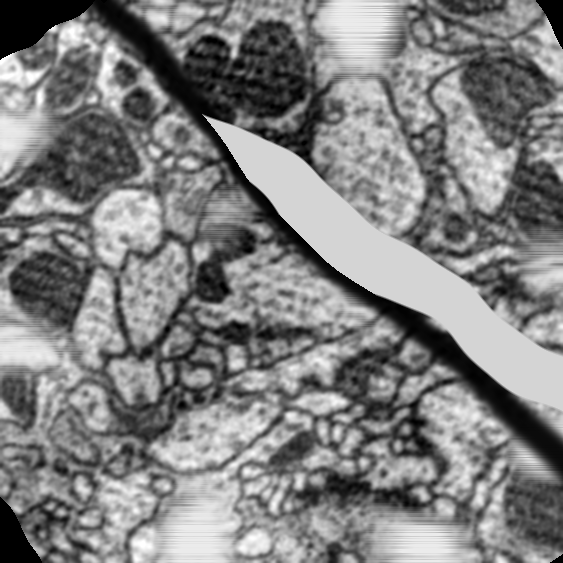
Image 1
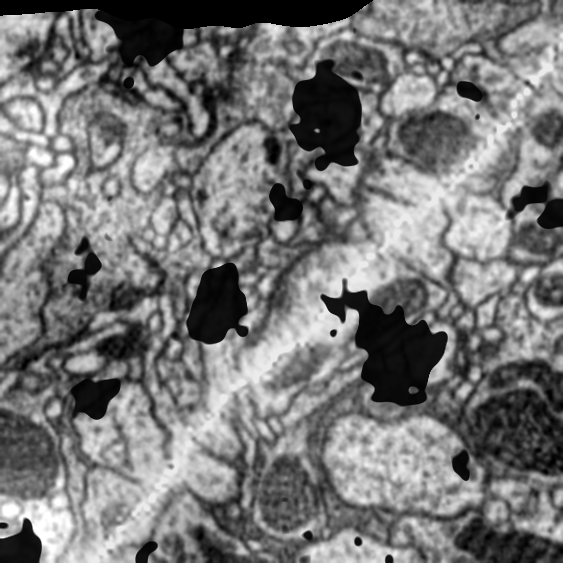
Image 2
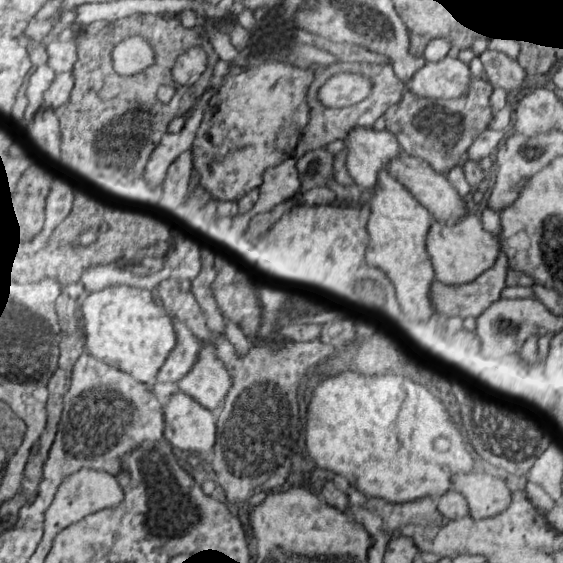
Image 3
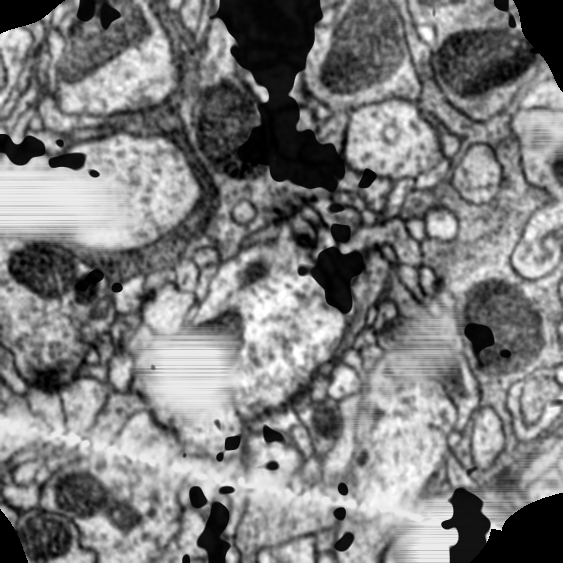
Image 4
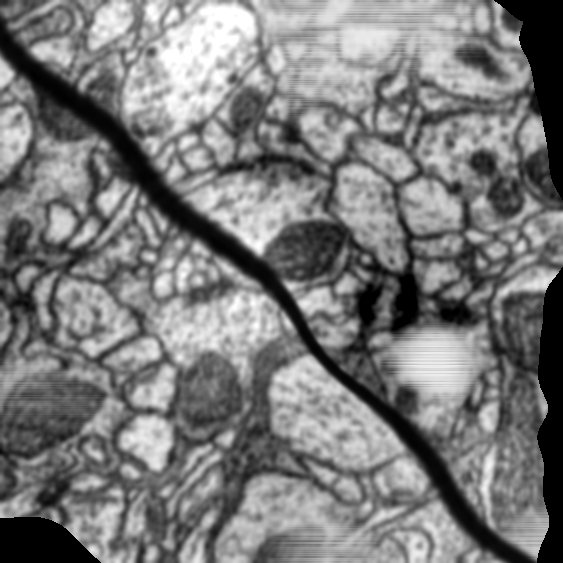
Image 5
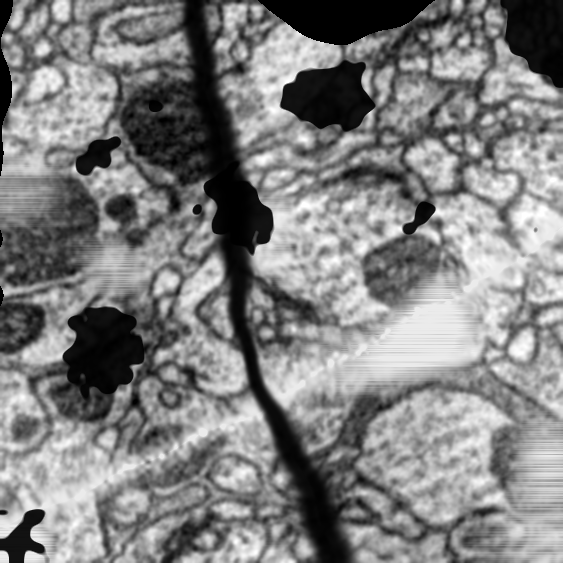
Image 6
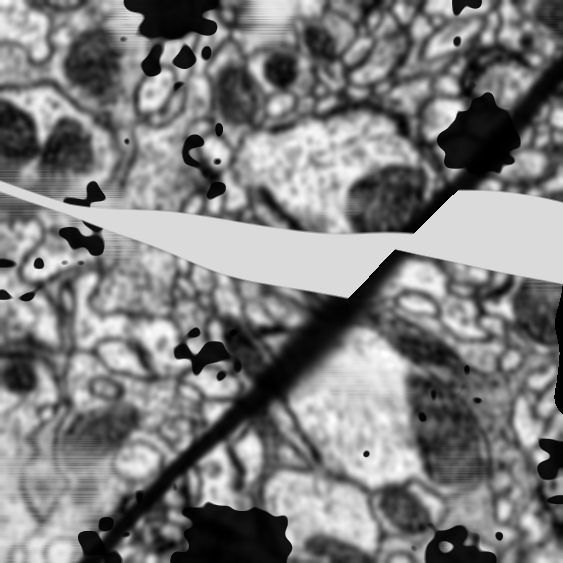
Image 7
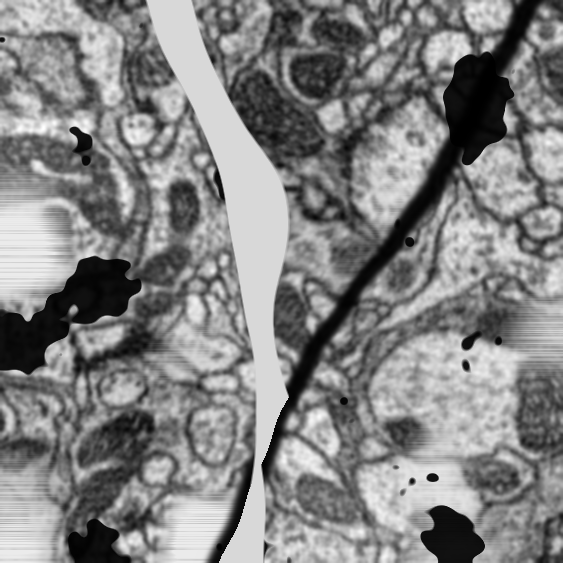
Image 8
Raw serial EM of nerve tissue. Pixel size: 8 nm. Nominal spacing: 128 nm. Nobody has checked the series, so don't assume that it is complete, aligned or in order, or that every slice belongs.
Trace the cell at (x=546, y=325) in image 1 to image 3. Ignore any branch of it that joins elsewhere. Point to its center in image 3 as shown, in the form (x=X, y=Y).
(x=87, y=492)

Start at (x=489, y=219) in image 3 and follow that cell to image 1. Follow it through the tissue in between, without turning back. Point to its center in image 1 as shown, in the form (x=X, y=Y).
(x=183, y=195)

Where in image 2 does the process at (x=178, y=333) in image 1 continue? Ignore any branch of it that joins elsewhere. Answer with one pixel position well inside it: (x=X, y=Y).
(x=334, y=216)

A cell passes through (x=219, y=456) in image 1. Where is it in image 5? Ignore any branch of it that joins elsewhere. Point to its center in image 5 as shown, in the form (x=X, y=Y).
(x=179, y=81)

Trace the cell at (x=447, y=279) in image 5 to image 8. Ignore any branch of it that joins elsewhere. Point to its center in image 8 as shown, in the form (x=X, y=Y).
(x=538, y=226)

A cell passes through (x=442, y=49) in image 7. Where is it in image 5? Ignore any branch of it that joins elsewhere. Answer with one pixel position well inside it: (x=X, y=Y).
(x=475, y=69)

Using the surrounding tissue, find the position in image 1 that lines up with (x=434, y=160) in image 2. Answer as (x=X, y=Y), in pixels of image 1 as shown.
(x=60, y=286)

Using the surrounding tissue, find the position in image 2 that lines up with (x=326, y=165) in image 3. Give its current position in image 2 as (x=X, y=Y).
(x=328, y=199)

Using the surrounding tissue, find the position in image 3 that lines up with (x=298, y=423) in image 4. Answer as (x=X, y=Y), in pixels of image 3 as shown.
(x=347, y=175)

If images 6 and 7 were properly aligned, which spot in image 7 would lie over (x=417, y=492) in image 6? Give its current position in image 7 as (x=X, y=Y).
(x=328, y=431)

